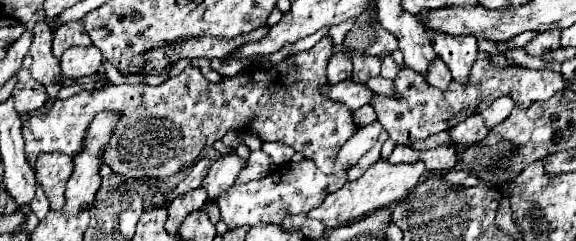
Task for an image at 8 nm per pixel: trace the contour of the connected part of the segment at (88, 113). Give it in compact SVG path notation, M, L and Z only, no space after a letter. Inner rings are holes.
M325 35L313 49L297 53L293 63L281 61L271 69L261 67L247 67L233 77L221 77L221 83L211 83L199 67L187 67L183 73L171 77L159 87L151 85L107 85L101 89L81 89L73 97L65 101L55 101L53 109L43 117L31 117L23 121L23 137L25 137L25 151L27 161L33 167L35 159L41 151L59 151L67 155L75 155L83 151L87 127L99 111L113 111L119 113L119 121L111 133L109 143L101 155L101 161L113 169L113 173L121 173L125 177L143 179L143 177L169 177L187 167L191 167L201 151L207 145L223 139L227 131L251 131L261 141L279 141L295 147L295 151L303 153L307 159L313 159L321 165L323 171L333 173L333 165L337 159L339 149L355 135L355 121L353 113L337 101L331 101L321 93L327 81L327 63L333 57L333 41Z

